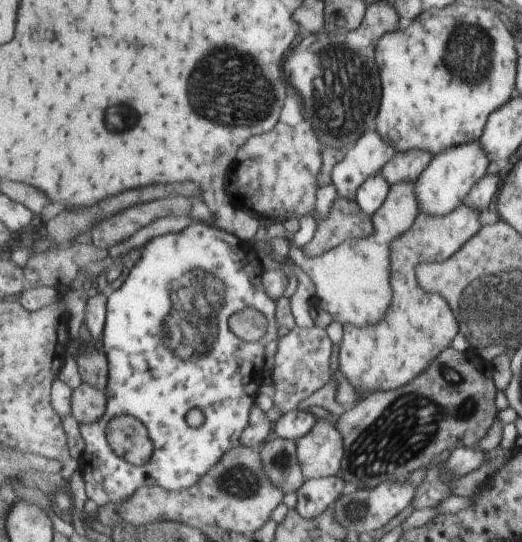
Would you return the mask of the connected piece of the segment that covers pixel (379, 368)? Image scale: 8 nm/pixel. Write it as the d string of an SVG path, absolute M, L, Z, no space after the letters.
M462 203L458 209L454 209L446 217L432 217L432 215L426 215L426 213L421 212L415 224L412 225L412 228L394 241L391 257L391 281L392 288L394 289L394 297L392 299L392 305L390 305L390 317L382 319L374 327L344 326L343 338L339 349L339 370L346 377L354 392L366 392L367 389L371 389L371 393L376 393L403 388L406 383L410 383L420 373L424 373L453 344L455 338L459 335L459 321L452 311L451 305L448 305L448 301L442 295L428 293L420 287L418 278L416 277L416 267L420 263L428 262L428 259L434 260L438 258L438 255L452 258L460 251L462 245L467 244L468 239L480 227L480 223L478 223L478 211L476 209L470 209L470 207L466 207Z

